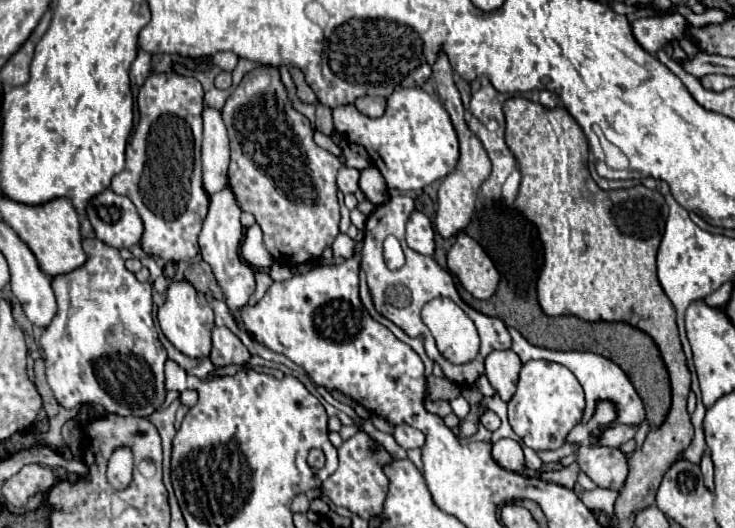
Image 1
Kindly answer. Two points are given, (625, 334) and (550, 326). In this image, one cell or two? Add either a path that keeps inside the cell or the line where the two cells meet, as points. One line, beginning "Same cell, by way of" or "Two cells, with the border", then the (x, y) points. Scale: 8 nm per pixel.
Same cell, by way of (587, 330)

